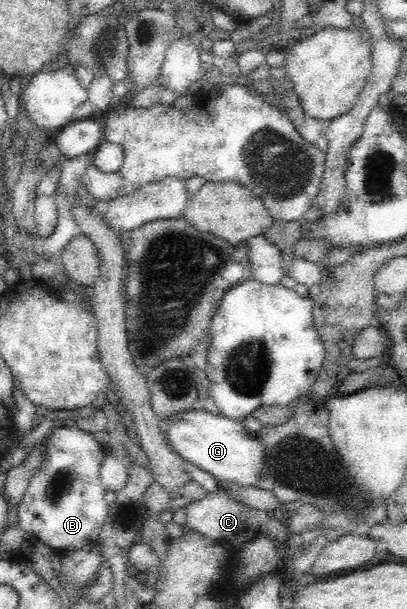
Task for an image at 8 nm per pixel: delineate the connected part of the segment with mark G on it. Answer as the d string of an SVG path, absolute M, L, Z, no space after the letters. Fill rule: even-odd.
M203 408L182 412L179 416L173 417L173 420L163 425L169 445L181 458L189 462L190 466L196 466L209 472L218 482L231 482L243 487L256 487L257 483L264 477L266 469L265 451L261 438L255 434L249 434L243 426L241 420L232 420L232 418L207 412Z

